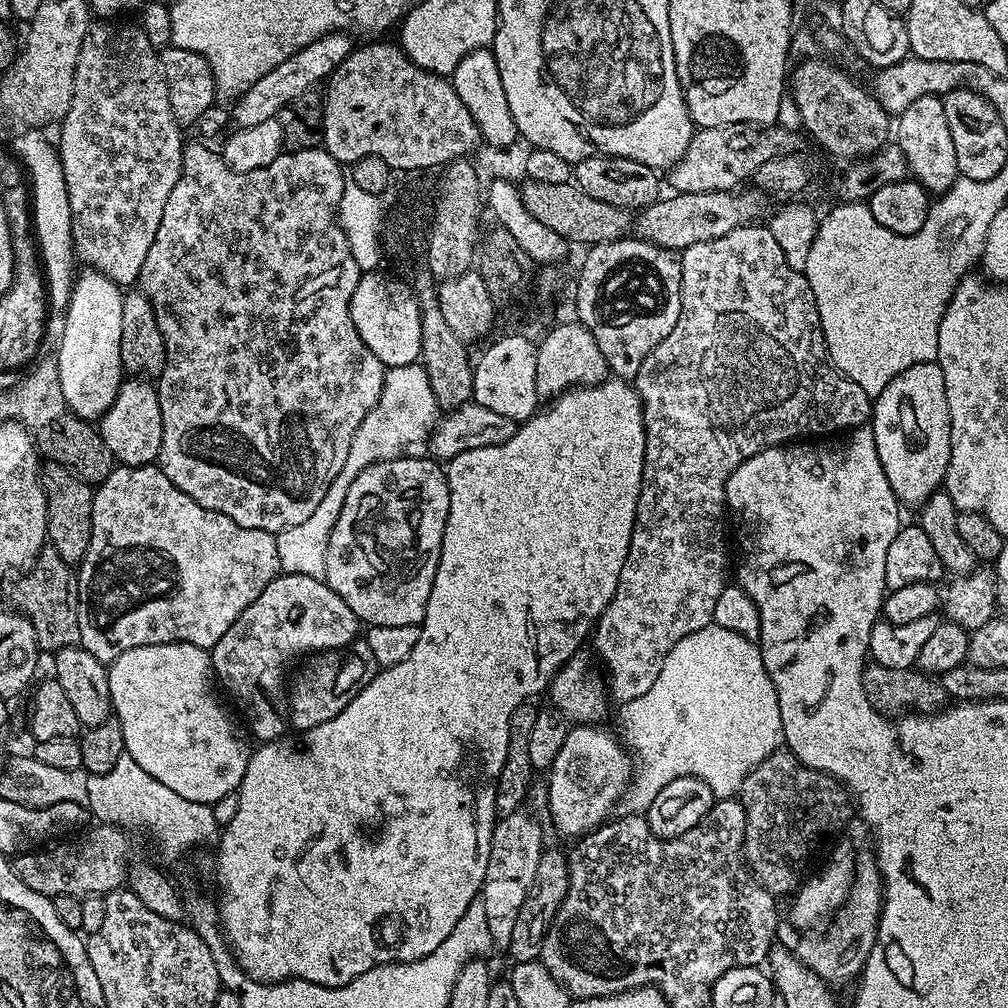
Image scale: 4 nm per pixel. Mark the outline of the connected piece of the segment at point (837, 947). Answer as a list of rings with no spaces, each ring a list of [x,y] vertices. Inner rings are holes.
[[[871,851],[856,852],[856,873],[844,903],[836,909],[830,923],[823,929],[821,936],[808,934],[794,951],[800,961],[814,974],[821,977],[825,984],[848,984],[857,979],[866,966],[866,958],[870,958],[870,950],[874,950],[874,942],[878,934],[880,907],[884,905],[884,882],[880,879],[880,867],[876,864],[875,855]]]

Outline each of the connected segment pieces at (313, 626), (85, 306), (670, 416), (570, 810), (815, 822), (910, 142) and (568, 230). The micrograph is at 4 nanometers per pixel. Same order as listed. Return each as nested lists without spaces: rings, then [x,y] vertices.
[[[286,572],[274,577],[270,586],[266,586],[266,590],[262,590],[262,594],[258,594],[258,598],[254,598],[254,602],[250,602],[250,606],[246,606],[242,614],[238,614],[230,630],[226,630],[226,634],[218,638],[218,642],[210,649],[212,670],[219,687],[223,691],[225,688],[236,699],[236,704],[244,715],[246,728],[248,723],[247,731],[252,731],[260,742],[279,740],[285,735],[284,724],[286,728],[286,717],[290,712],[286,699],[286,677],[289,675],[287,664],[295,656],[327,654],[347,649],[357,639],[356,631],[359,628],[362,628],[361,620],[327,582]]]
[[[84,270],[71,285],[68,307],[65,309],[65,330],[62,346],[55,349],[58,378],[62,386],[62,398],[78,414],[89,422],[99,421],[120,392],[126,373],[122,366],[122,288],[103,273]]]
[[[741,226],[730,230],[730,234],[722,234],[722,238],[714,238],[714,242],[698,242],[698,246],[685,248],[680,256],[680,269],[682,270],[682,290],[680,291],[678,322],[674,326],[674,330],[670,330],[670,334],[666,334],[666,338],[662,342],[658,342],[658,346],[654,346],[654,350],[646,358],[646,362],[642,362],[642,370],[638,370],[638,374],[634,378],[634,387],[638,395],[640,395],[640,404],[644,408],[644,429],[646,430],[646,454],[644,455],[644,469],[642,470],[642,490],[640,491],[638,506],[636,507],[636,521],[634,522],[634,530],[630,538],[630,550],[626,554],[626,562],[622,566],[622,574],[618,578],[618,586],[614,590],[614,598],[608,603],[606,611],[600,615],[594,629],[596,652],[600,655],[601,662],[604,663],[605,669],[603,668],[603,671],[606,673],[607,691],[610,693],[613,701],[620,700],[619,702],[642,698],[642,694],[646,694],[646,690],[650,690],[650,686],[654,686],[654,682],[658,678],[658,670],[662,670],[662,662],[666,658],[666,654],[670,654],[670,650],[674,650],[674,646],[678,642],[682,642],[682,638],[686,638],[686,634],[694,634],[694,630],[702,630],[707,624],[712,623],[714,606],[718,603],[718,594],[722,594],[722,590],[730,580],[730,577],[728,577],[728,548],[724,545],[724,516],[726,520],[724,499],[726,498],[726,482],[730,478],[730,474],[734,474],[734,470],[738,470],[738,466],[742,466],[742,462],[746,462],[746,458],[758,454],[764,448],[774,448],[778,444],[787,444],[795,441],[797,438],[828,438],[833,434],[844,434],[854,428],[863,428],[869,423],[874,403],[873,397],[868,396],[866,390],[862,390],[862,386],[850,382],[850,378],[842,375],[832,365],[831,360],[828,359],[828,348],[824,344],[822,326],[818,318],[818,306],[814,302],[814,294],[810,290],[810,282],[804,277],[803,272],[794,270],[794,266],[790,266],[790,262],[786,262],[786,254],[782,252],[782,246],[778,246],[778,242],[774,242],[774,234],[770,234],[767,226]]]
[[[575,725],[569,729],[566,742],[551,767],[548,769],[548,808],[555,828],[566,836],[583,837],[595,831],[617,807],[621,797],[627,792],[634,775],[631,755],[623,743],[597,725]]]
[[[778,750],[774,754],[767,756],[766,759],[744,779],[738,793],[738,799],[746,810],[746,826],[748,827],[746,834],[744,835],[744,863],[748,865],[753,878],[757,880],[767,892],[772,893],[772,895],[777,898],[783,898],[784,895],[787,897],[789,894],[795,893],[796,889],[800,887],[802,876],[799,876],[796,871],[803,866],[804,859],[807,858],[808,851],[812,848],[812,843],[814,843],[819,836],[828,836],[831,832],[838,831],[839,828],[847,822],[848,815],[853,815],[854,812],[853,805],[850,803],[849,793],[839,780],[835,780],[834,777],[828,775],[827,772],[819,772],[813,768],[808,768],[794,755],[794,753],[787,750]]]
[[[926,96],[918,98],[918,102],[910,102],[910,106],[899,113],[894,136],[902,154],[906,154],[911,179],[916,180],[930,194],[943,194],[951,190],[960,171],[958,158],[954,154],[954,138],[950,138],[950,126],[946,126],[944,101],[941,97]]]
[[[525,179],[523,183],[519,185],[519,190],[526,210],[530,210],[530,214],[534,214],[538,222],[550,226],[554,234],[562,234],[562,238],[567,240],[569,245],[605,244],[623,240],[629,235],[629,209],[610,206],[610,202],[598,202],[598,198],[590,198],[590,194],[586,194],[575,182],[553,186],[550,182],[534,182]]]

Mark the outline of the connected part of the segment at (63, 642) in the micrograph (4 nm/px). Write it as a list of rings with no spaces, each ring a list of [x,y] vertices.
[[[51,546],[36,557],[36,563],[23,573],[12,592],[11,603],[34,626],[36,643],[49,654],[55,654],[61,648],[75,648],[80,642],[78,630],[78,606],[80,605],[80,582],[75,567],[62,558]]]

